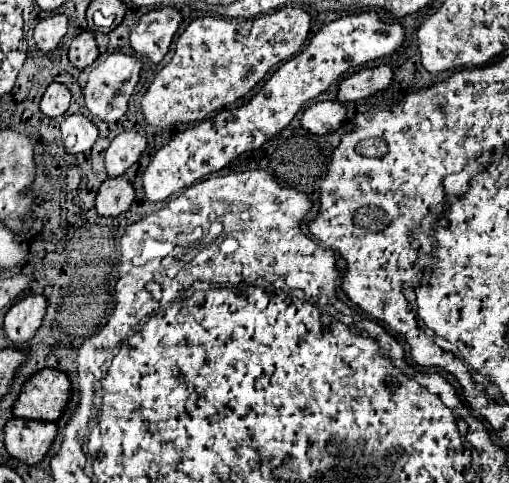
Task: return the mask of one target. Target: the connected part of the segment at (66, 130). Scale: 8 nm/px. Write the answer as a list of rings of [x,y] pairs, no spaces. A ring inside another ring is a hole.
[[[71,114],[61,122],[61,134],[69,154],[91,150],[97,140],[97,126],[83,114]]]

